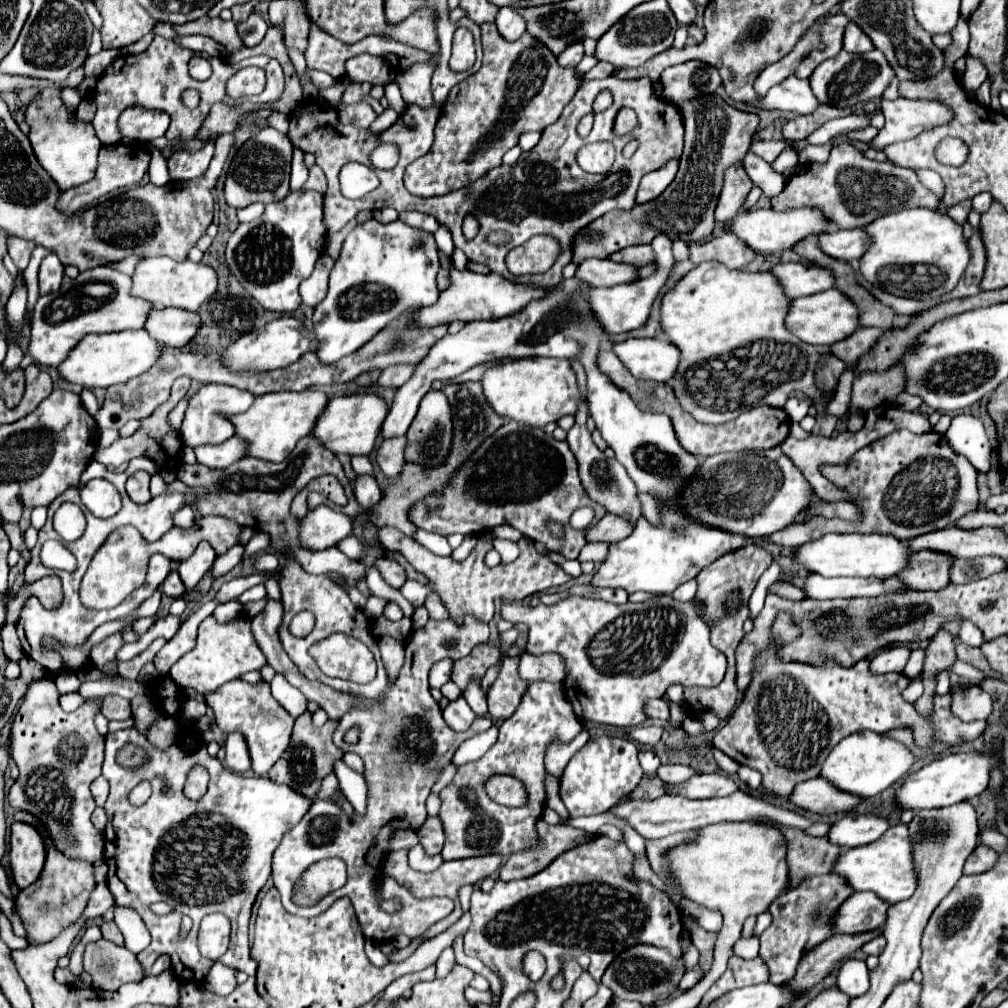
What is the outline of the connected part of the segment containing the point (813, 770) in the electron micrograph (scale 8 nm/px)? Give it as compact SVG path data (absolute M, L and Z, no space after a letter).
M779 612L775 624L773 624L773 646L765 652L761 652L755 660L755 672L753 680L749 686L749 692L745 692L743 702L735 708L735 714L721 726L715 734L715 746L737 760L743 766L749 766L757 770L763 780L761 788L765 788L771 794L779 796L789 796L791 788L795 784L805 782L809 778L819 776L819 766L823 766L823 758L831 752L831 748L843 740L845 736L861 730L873 730L873 732L889 732L893 728L903 728L911 726L915 730L915 740L919 746L927 748L931 746L933 738L937 742L945 742L955 746L961 740L975 740L979 738L985 728L989 726L989 720L973 720L973 722L961 722L951 714L951 696L935 696L935 710L933 716L927 720L917 710L913 704L905 702L901 692L909 684L909 680L903 674L883 674L883 676L871 676L869 674L869 660L861 660L851 668L839 668L835 662L827 662L823 668L813 668L807 664L797 664L797 662L781 662L775 658L775 648L781 644L787 644L799 636L799 628L793 624L789 614Z

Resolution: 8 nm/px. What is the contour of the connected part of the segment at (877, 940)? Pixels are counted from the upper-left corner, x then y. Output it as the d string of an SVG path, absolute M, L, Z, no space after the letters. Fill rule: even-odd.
M875 936L873 940L869 940L869 942L865 942L863 944L863 952L869 956L869 954L881 954L883 952L883 946L885 946L885 938L883 936Z

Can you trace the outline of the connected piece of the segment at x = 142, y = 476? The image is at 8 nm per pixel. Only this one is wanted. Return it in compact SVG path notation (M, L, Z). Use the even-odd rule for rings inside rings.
M135 472L133 476L129 476L127 494L135 504L147 504L151 500L149 480L151 480L151 476L147 472Z

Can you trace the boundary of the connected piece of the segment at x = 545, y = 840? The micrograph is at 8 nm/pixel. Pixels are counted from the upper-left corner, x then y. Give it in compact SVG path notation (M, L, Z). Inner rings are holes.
M539 818L535 822L535 830L539 834L539 846L511 854L499 870L501 880L509 882L509 880L533 876L533 874L541 872L543 868L547 868L563 852L567 852L579 844L585 844L589 840L589 834L585 834L579 828L551 826L543 818Z

